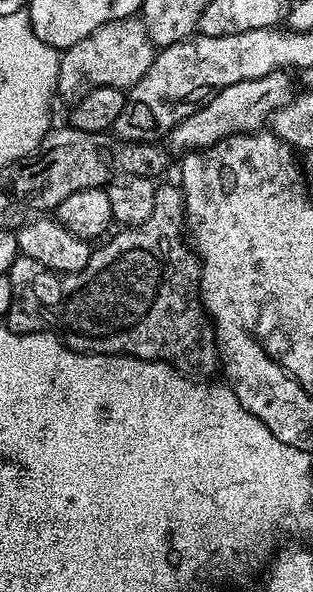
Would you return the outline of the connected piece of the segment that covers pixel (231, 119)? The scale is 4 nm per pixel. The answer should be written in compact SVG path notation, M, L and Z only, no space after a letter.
M275 71L260 79L248 79L240 83L232 83L232 87L224 87L217 95L201 105L196 112L188 115L168 134L169 148L178 155L193 151L199 147L214 145L225 137L235 133L253 133L261 130L262 125L271 120L274 112L284 107L295 96L296 88L290 82L291 74L286 71Z

